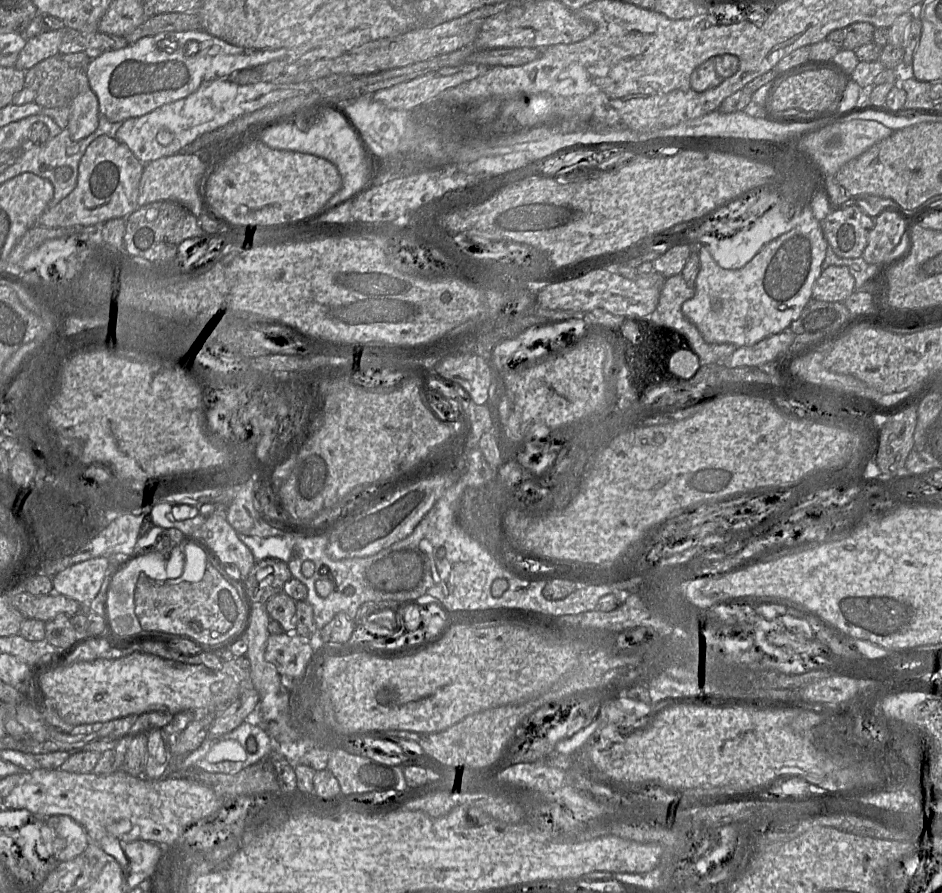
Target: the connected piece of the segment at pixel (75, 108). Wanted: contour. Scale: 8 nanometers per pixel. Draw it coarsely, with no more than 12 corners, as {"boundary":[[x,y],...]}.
{"boundary":[[84,68],[69,105],[67,129],[77,142],[99,124],[99,104]]}

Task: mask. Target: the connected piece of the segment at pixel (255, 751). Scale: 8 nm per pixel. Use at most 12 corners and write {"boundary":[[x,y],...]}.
{"boundary":[[254,719],[207,739],[182,762],[236,774],[279,755],[289,762],[309,750],[300,738],[271,740]]}

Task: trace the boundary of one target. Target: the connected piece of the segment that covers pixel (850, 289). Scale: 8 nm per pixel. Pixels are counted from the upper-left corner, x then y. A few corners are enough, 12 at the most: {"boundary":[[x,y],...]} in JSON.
{"boundary":[[829,266],[814,283],[812,298],[843,302],[855,291],[846,266]]}

